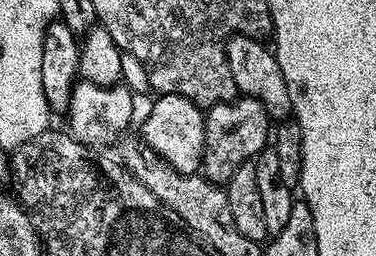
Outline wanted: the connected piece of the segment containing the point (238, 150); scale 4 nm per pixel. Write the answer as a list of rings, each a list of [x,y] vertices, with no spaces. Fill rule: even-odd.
[[[239,95],[234,101],[218,101],[205,113],[202,176],[208,181],[225,183],[241,163],[252,160],[256,153],[268,148],[272,133],[272,118],[268,117],[265,107],[257,99]]]

